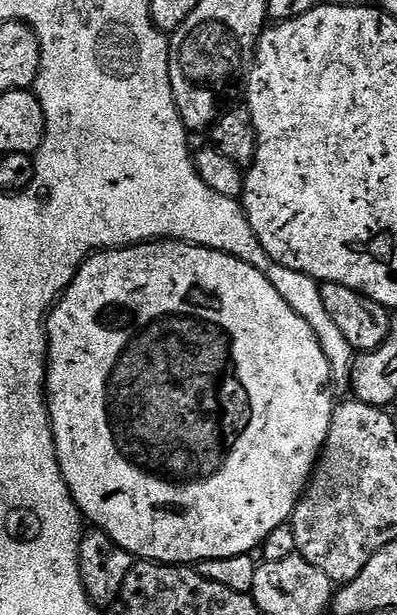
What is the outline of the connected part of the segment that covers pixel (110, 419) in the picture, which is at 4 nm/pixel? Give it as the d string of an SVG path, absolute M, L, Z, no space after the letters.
M154 240L147 244L132 244L129 248L106 248L103 252L94 252L79 266L75 278L65 287L61 299L53 305L47 317L47 339L49 341L49 363L45 373L45 386L49 421L53 423L57 461L77 508L88 523L89 520L93 523L90 525L94 529L107 533L120 548L130 552L138 561L193 566L198 561L231 559L232 556L246 554L253 546L263 544L276 527L290 523L293 511L297 509L297 502L301 499L301 494L309 483L309 477L313 475L313 469L317 467L317 457L320 456L321 447L324 446L329 433L335 407L335 399L333 400L335 392L331 387L327 356L319 344L319 338L316 337L315 331L280 297L275 286L255 266L251 266L237 257L229 256L227 253L202 248L198 244L188 244L181 240Z

